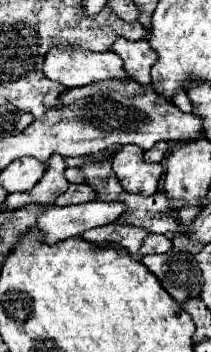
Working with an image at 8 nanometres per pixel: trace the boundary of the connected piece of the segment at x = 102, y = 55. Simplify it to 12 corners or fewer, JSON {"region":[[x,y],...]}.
{"region":[[51,48],[43,72],[67,88],[129,80],[115,52]]}

